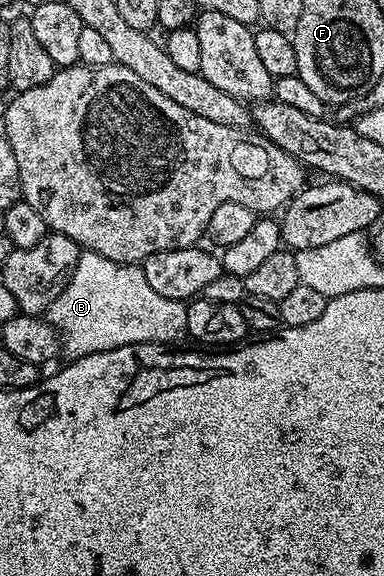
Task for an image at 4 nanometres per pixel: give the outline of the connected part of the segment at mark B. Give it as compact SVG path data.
M81 250L78 265L62 293L54 297L48 307L46 318L48 324L60 336L63 354L72 359L81 359L90 353L102 353L110 349L118 349L122 345L138 345L139 343L175 344L175 339L184 339L187 306L181 300L162 297L146 281L143 266L130 263L115 263L93 251Z

